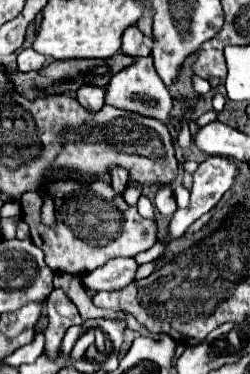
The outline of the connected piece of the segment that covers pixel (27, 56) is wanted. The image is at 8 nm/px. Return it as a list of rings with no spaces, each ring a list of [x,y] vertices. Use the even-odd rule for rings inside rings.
[[[27,48],[27,50],[19,52],[17,64],[19,64],[21,72],[31,72],[31,70],[41,70],[47,64],[47,58],[37,54],[33,48]]]

